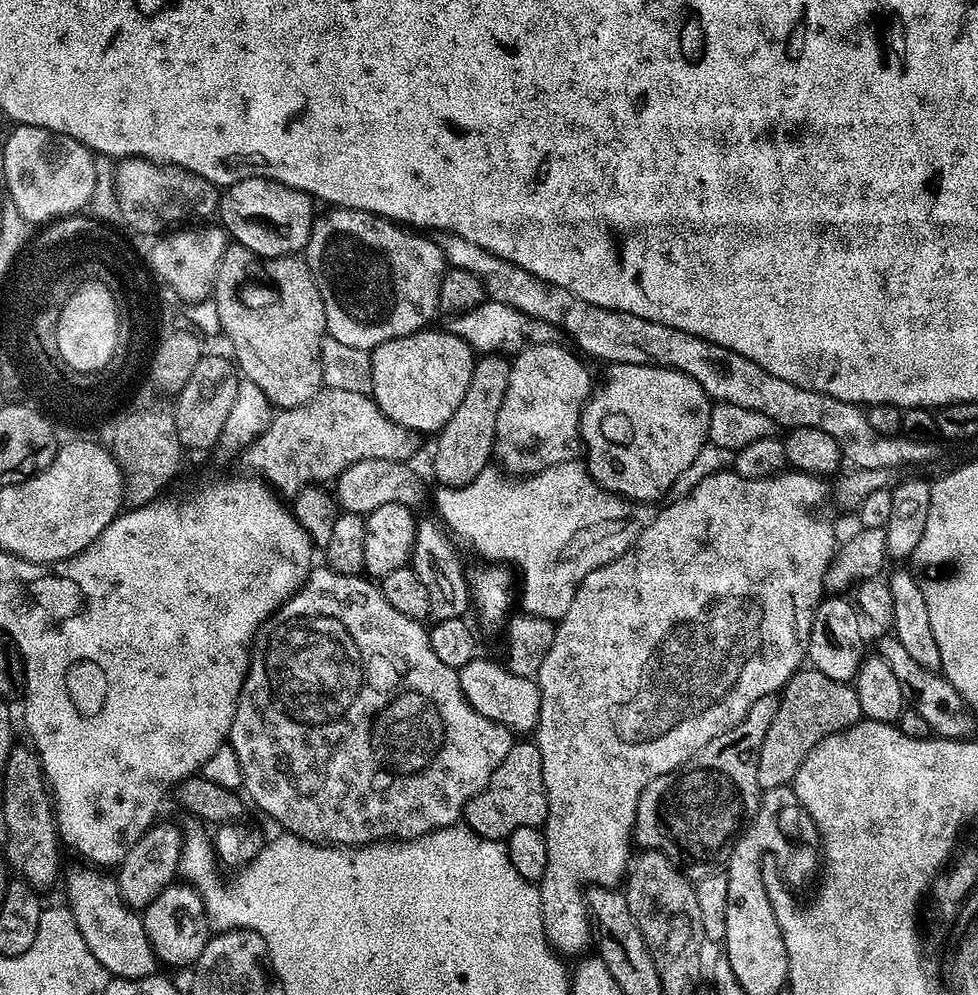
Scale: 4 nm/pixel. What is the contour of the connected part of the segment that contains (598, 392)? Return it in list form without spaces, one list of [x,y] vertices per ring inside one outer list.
[[[612,364],[610,370],[608,381],[595,389],[590,410],[580,418],[582,444],[585,449],[588,447],[586,467],[599,487],[625,501],[656,500],[675,480],[677,483],[690,462],[698,458],[698,450],[702,450],[709,439],[708,423],[713,405],[694,378],[672,368],[657,368],[651,364]]]

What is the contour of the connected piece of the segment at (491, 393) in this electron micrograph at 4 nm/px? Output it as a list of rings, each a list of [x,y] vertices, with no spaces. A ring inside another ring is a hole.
[[[484,354],[477,359],[476,369],[472,371],[472,382],[458,410],[446,422],[446,426],[441,428],[435,437],[436,449],[432,452],[432,472],[441,481],[439,482],[446,488],[464,488],[483,468],[489,467],[490,461],[494,456],[494,441],[496,438],[496,411],[500,408],[500,398],[506,394],[506,386],[510,382],[510,372],[512,366],[509,357],[504,354]]]

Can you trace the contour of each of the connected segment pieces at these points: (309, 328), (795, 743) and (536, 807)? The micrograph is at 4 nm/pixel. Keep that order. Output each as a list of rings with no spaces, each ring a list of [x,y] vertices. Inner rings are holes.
[[[229,243],[214,271],[210,296],[217,306],[221,333],[225,337],[228,335],[236,351],[235,363],[247,383],[262,389],[269,404],[277,409],[308,405],[322,388],[324,374],[320,365],[320,344],[326,336],[328,323],[320,288],[307,263],[296,254],[265,258],[246,250],[241,244]]]
[[[815,670],[795,672],[784,685],[778,699],[778,714],[774,714],[774,722],[770,722],[766,742],[762,742],[762,750],[758,754],[758,782],[764,790],[791,785],[802,762],[826,737],[862,720],[855,687],[842,680],[826,678],[826,674]]]
[[[513,743],[510,754],[502,758],[502,762],[488,779],[483,792],[479,792],[464,807],[463,823],[480,836],[488,840],[507,841],[514,830],[522,826],[540,828],[548,818],[548,799],[544,793],[542,782],[542,754],[535,743]]]

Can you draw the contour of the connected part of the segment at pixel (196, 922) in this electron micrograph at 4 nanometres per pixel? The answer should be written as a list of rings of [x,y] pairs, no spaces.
[[[169,886],[157,894],[143,909],[144,928],[148,931],[150,946],[161,965],[169,964],[172,968],[184,968],[195,965],[202,954],[204,945],[210,939],[210,928],[204,919],[206,916],[204,902],[199,892],[191,886],[175,888]]]

